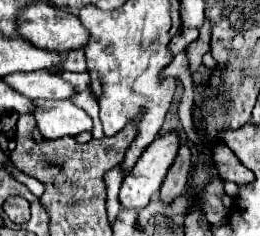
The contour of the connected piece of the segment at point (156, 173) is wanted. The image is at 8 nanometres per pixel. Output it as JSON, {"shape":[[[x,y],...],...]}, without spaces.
{"shape":[[[175,131],[167,133],[165,137],[157,137],[139,157],[131,173],[123,179],[119,201],[123,209],[139,211],[143,209],[153,193],[159,191],[161,181],[173,163],[173,157],[179,149],[179,137]]]}

